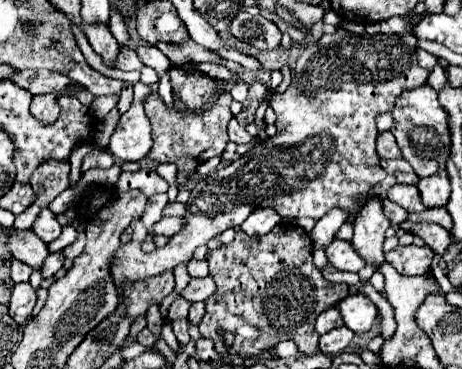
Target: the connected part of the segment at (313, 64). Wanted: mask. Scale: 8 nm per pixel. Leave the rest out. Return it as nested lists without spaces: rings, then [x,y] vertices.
[[[337,28],[335,34],[325,34],[321,40],[305,46],[291,76],[291,86],[281,94],[273,94],[269,102],[277,114],[277,134],[267,138],[265,144],[255,144],[253,152],[195,184],[187,202],[184,229],[163,248],[143,254],[141,248],[147,229],[140,219],[131,222],[133,238],[129,244],[119,246],[109,266],[117,286],[117,310],[121,314],[125,314],[125,282],[145,280],[191,260],[197,246],[207,244],[227,228],[239,228],[255,208],[275,208],[287,218],[309,216],[313,220],[319,220],[331,208],[357,214],[359,196],[385,178],[375,150],[375,138],[379,134],[375,116],[393,112],[397,96],[403,90],[423,86],[429,72],[415,62],[415,50],[405,48],[393,34],[367,36]]]

